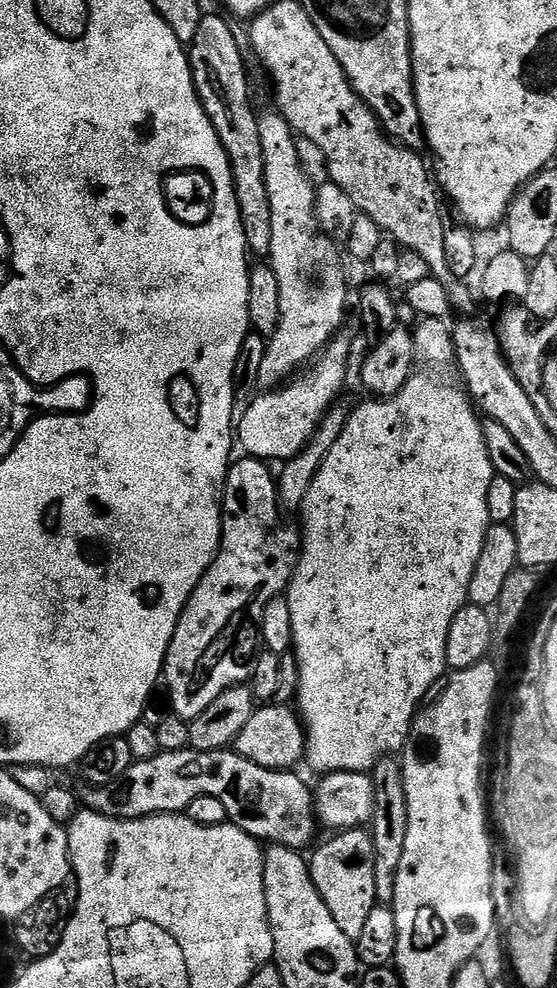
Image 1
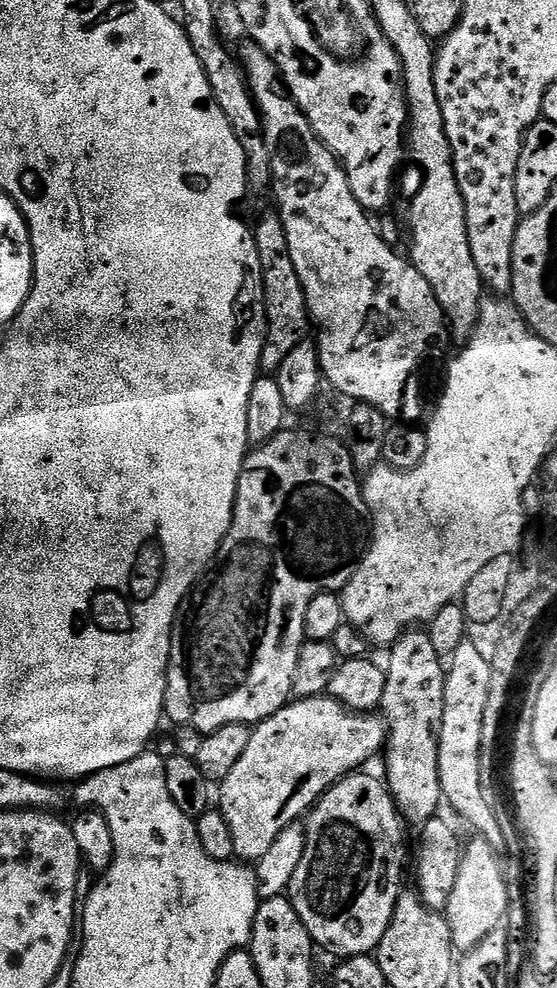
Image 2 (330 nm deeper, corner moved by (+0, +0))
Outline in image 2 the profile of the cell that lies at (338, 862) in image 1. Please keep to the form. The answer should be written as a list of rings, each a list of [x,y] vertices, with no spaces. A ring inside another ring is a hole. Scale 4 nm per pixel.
[[[349,774],[336,784],[332,785],[315,804],[312,805],[306,816],[304,824],[304,849],[302,850],[302,862],[298,862],[298,870],[294,873],[294,878],[290,882],[286,893],[292,901],[294,910],[298,910],[298,918],[306,926],[306,930],[312,936],[313,945],[329,948],[332,952],[337,952],[337,957],[347,958],[350,956],[366,956],[375,953],[376,948],[382,942],[382,934],[392,921],[392,915],[396,909],[396,903],[402,891],[400,879],[404,876],[404,832],[400,829],[402,817],[396,807],[396,801],[392,798],[392,793],[388,791],[387,783],[376,776],[360,776],[364,774]]]

